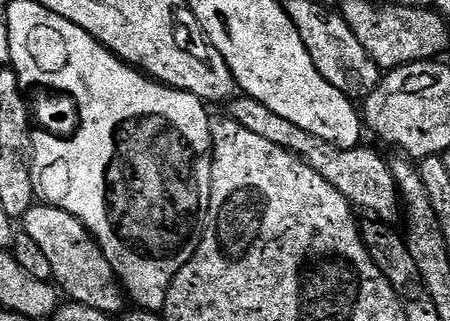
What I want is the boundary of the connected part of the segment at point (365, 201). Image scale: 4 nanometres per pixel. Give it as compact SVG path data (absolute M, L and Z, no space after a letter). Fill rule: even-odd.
M244 94L228 101L227 114L239 126L251 130L251 134L259 134L266 142L275 142L283 150L292 152L301 160L313 167L323 179L331 182L349 201L354 209L366 208L369 214L382 222L393 222L402 215L401 194L397 191L397 183L393 177L390 161L384 160L377 152L366 146L355 148L336 148L334 144L323 142L323 138L315 138L315 134L307 134L307 130L299 130L287 122L287 118L279 118L272 110L267 110L263 102L255 102L255 98Z

